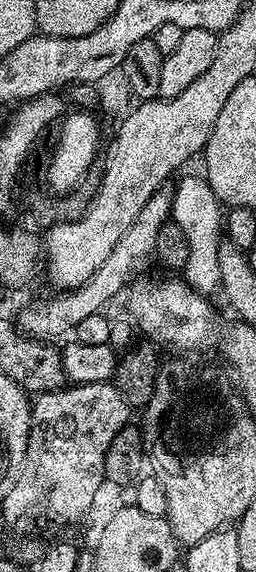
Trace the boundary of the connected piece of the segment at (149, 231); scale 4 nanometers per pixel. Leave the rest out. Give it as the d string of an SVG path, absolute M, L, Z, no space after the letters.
M166 188L158 189L135 216L128 230L118 240L110 256L102 262L91 279L76 289L54 294L46 300L38 300L28 305L16 317L19 331L31 339L56 340L66 332L71 333L86 318L101 313L112 298L116 297L134 278L142 275L152 264L157 253L157 238L161 228L169 221L172 212L173 193Z

